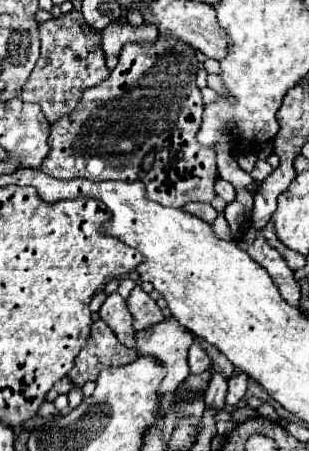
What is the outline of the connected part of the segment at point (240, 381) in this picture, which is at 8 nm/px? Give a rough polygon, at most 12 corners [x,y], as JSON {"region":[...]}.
{"region":[[237,373],[229,379],[227,405],[237,405],[247,391],[249,377]]}

